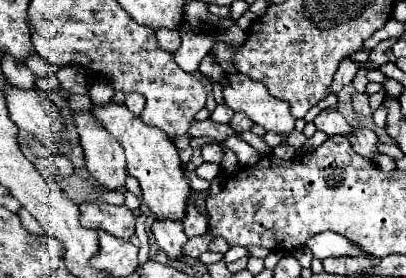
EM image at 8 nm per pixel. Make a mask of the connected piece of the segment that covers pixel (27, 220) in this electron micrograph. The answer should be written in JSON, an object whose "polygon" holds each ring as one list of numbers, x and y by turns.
{"polygon":[[22,207,22,209,20,209,20,211,18,211,17,214,20,217,23,227,27,231,38,235,41,235,44,233,39,223,37,222,37,220,33,218,33,216,26,209]]}

